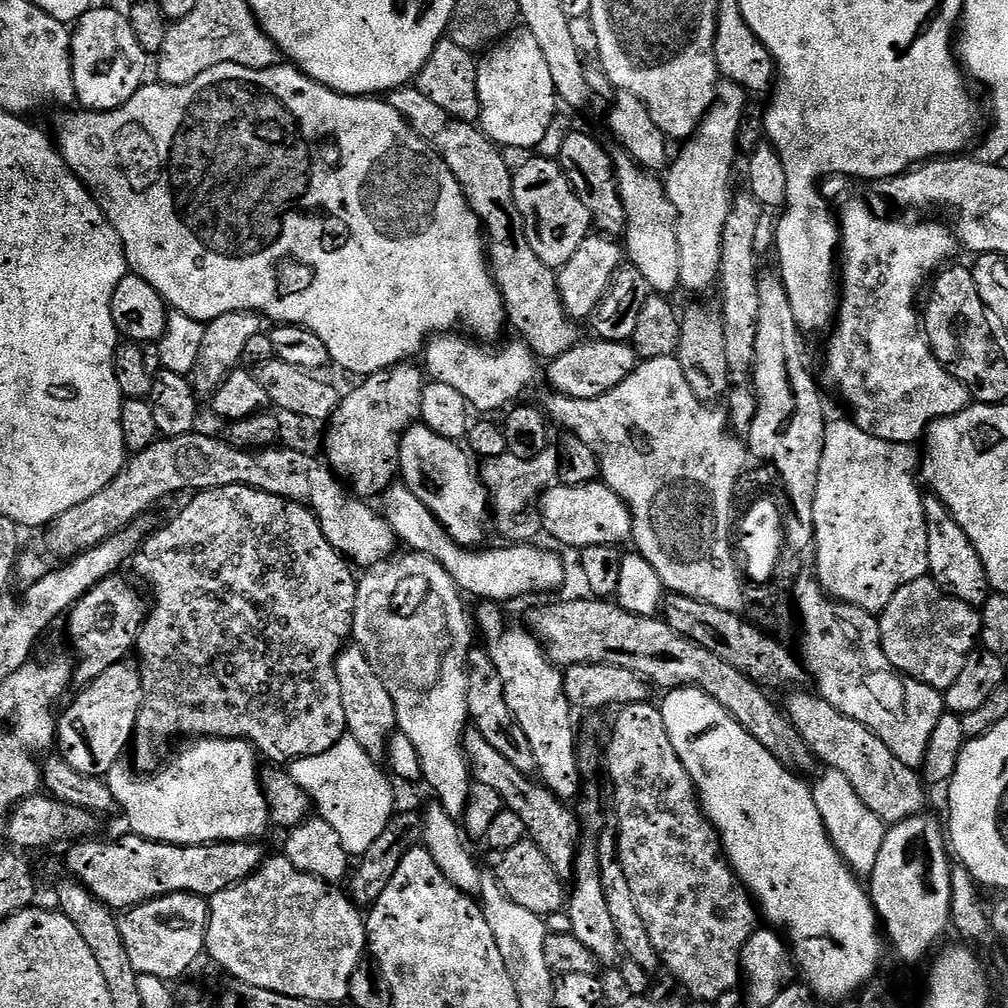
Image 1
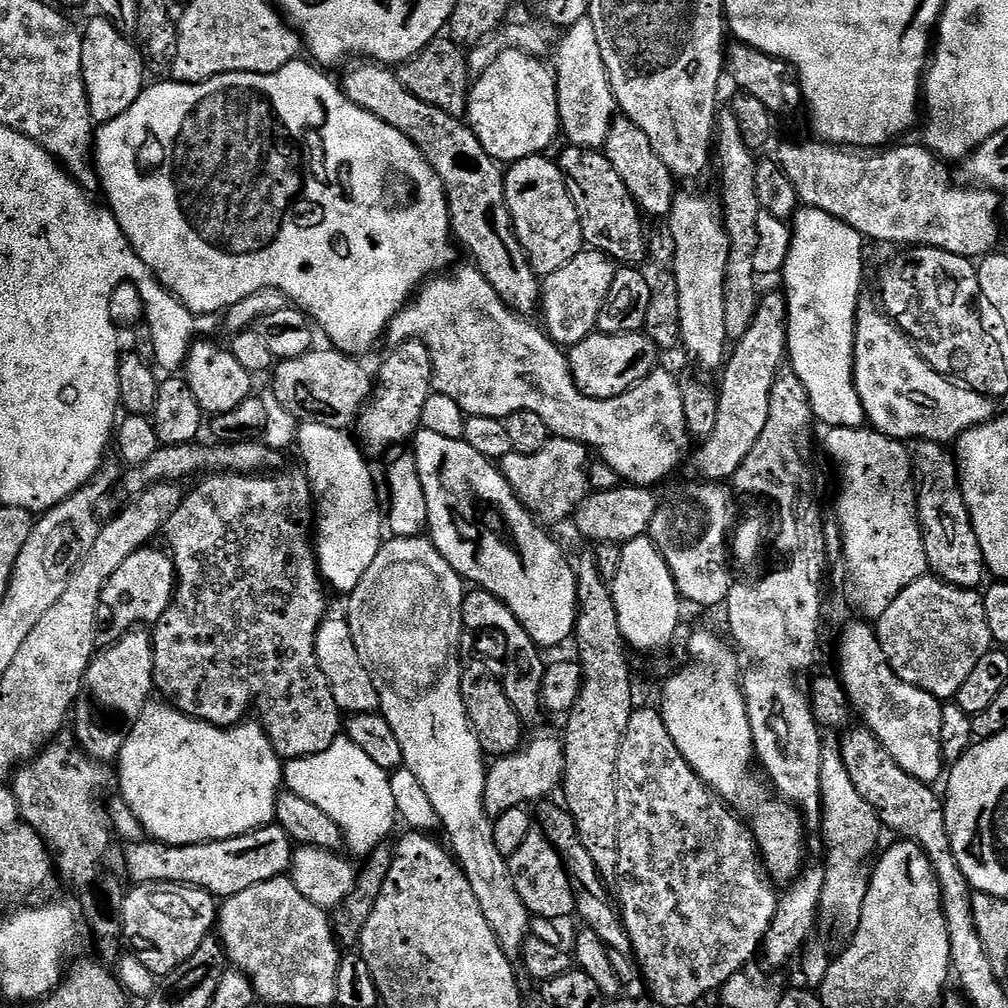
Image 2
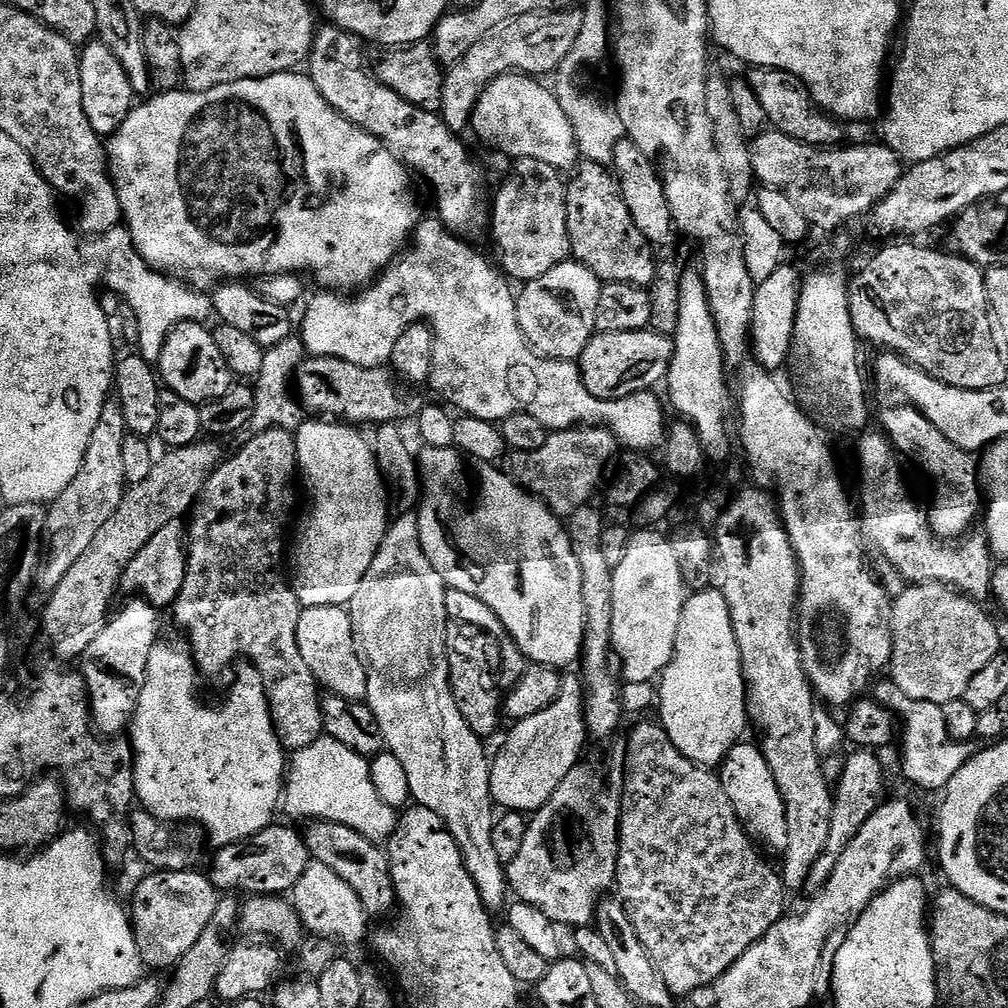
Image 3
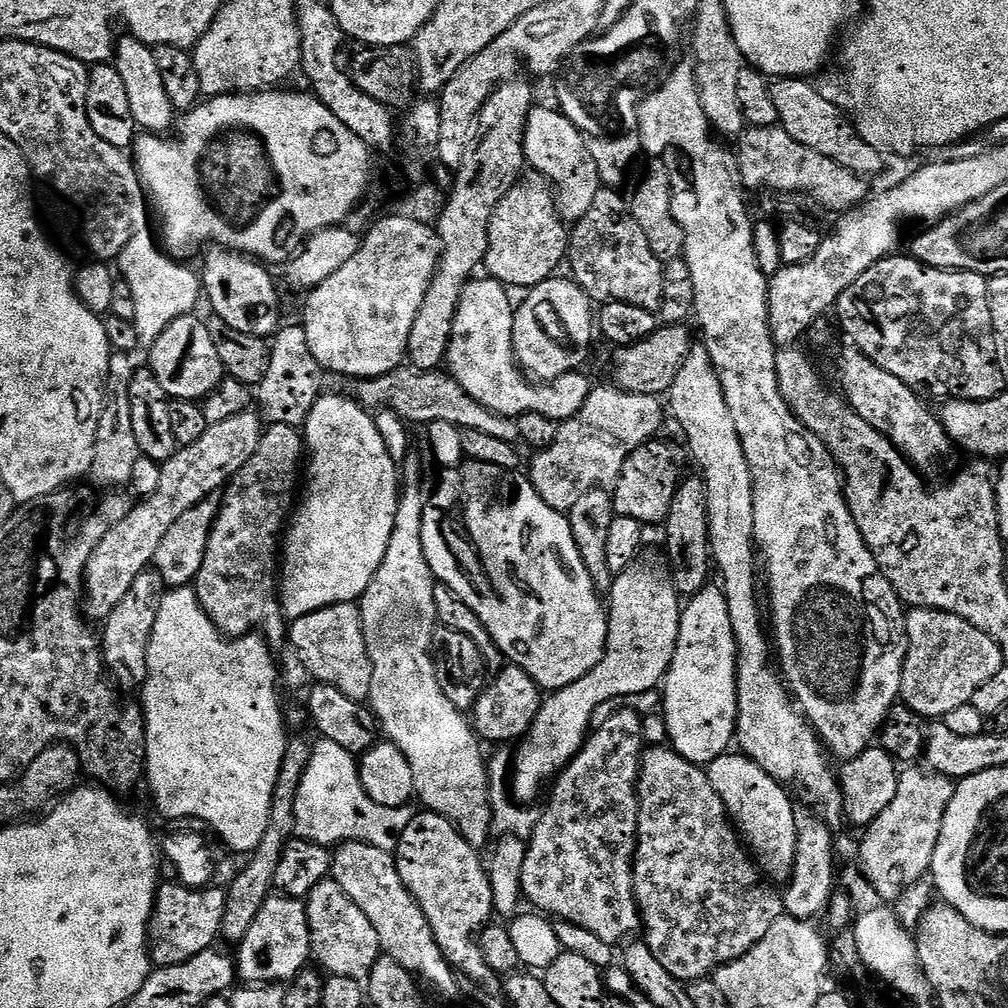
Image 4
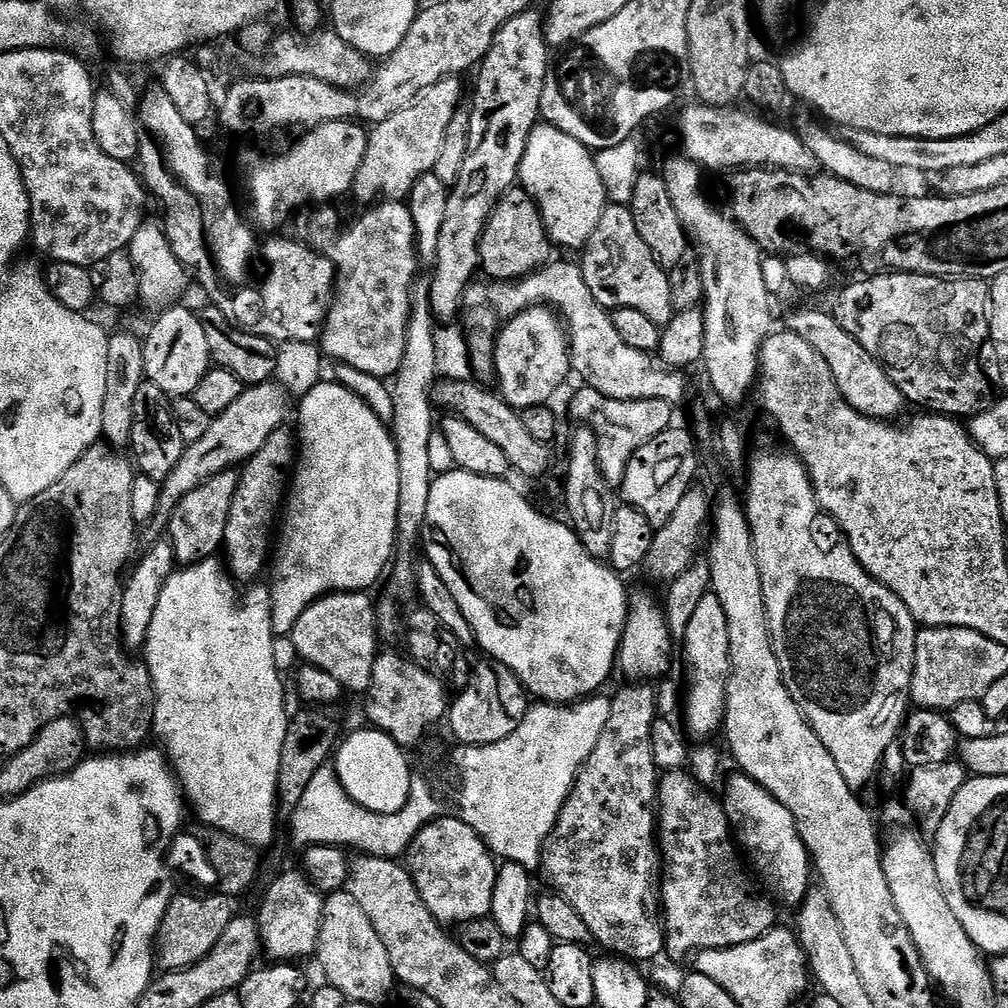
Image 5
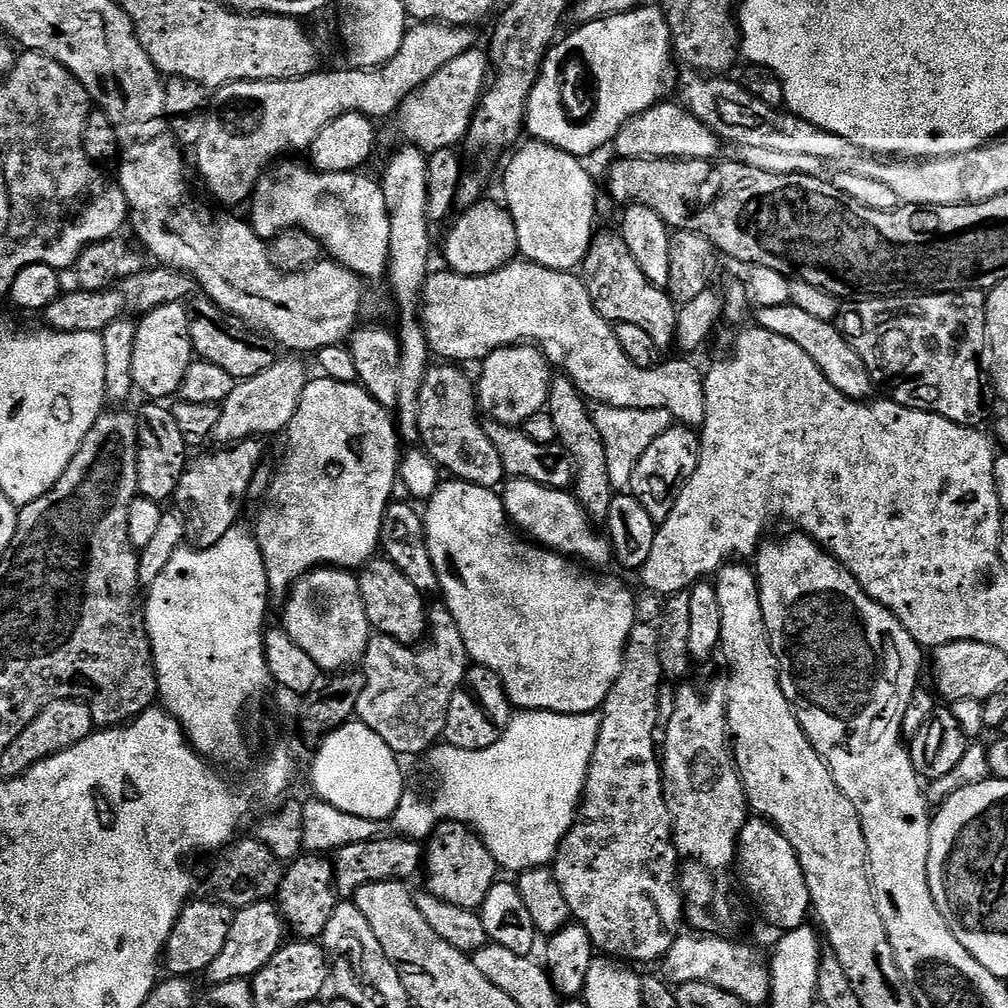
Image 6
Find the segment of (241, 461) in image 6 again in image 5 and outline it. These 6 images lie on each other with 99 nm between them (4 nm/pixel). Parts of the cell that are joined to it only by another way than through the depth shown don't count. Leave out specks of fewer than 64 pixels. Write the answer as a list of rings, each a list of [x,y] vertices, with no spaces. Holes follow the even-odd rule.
[[[229,470],[222,474],[214,474],[206,482],[199,484],[190,494],[186,494],[172,511],[167,535],[172,541],[172,549],[176,555],[177,565],[187,566],[199,564],[217,555],[223,545],[226,532],[226,518],[230,514],[230,506],[234,502],[234,490],[238,490],[239,475]]]

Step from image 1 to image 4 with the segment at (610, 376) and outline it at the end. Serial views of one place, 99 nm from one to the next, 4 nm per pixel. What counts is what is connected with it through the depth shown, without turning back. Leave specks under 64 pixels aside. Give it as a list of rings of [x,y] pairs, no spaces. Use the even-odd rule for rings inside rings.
[[[664,324],[657,327],[650,338],[637,344],[626,344],[615,349],[616,357],[612,360],[612,376],[615,387],[630,394],[663,397],[674,386],[674,378],[678,378],[678,370],[686,362],[686,354],[690,354],[694,337],[688,333],[689,325]]]

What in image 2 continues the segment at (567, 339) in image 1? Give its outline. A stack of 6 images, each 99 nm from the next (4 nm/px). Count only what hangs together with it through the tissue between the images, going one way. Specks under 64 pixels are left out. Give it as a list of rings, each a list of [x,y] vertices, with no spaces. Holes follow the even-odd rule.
[[[372,62],[365,63],[366,66],[358,66],[350,71],[340,85],[346,95],[355,105],[382,118],[387,125],[401,130],[402,134],[416,146],[425,158],[430,162],[433,170],[443,182],[444,193],[447,196],[448,213],[452,219],[452,234],[458,241],[461,249],[468,248],[471,259],[476,269],[494,286],[496,293],[502,298],[502,302],[517,314],[532,314],[528,312],[537,311],[540,308],[540,297],[542,295],[542,280],[536,275],[536,271],[530,266],[528,256],[522,250],[522,246],[516,237],[516,231],[512,229],[510,210],[505,200],[505,171],[499,162],[489,156],[484,150],[480,140],[470,129],[469,125],[457,116],[446,114],[436,106],[424,103],[405,90],[401,80],[395,71]]]

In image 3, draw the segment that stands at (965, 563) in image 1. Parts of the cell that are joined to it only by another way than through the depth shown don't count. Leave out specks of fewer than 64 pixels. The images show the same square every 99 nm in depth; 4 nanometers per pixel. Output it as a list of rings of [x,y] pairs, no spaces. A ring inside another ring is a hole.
[[[900,407],[904,408],[881,410],[883,435],[903,459],[905,456],[920,471],[924,479],[924,492],[928,495],[926,515],[932,535],[945,542],[959,541],[969,535],[968,527],[975,522],[976,515],[982,512],[982,484],[978,479],[977,461],[973,453],[954,446],[954,442],[950,442],[950,438],[946,438],[946,434],[942,434],[938,426],[934,426],[916,408]]]

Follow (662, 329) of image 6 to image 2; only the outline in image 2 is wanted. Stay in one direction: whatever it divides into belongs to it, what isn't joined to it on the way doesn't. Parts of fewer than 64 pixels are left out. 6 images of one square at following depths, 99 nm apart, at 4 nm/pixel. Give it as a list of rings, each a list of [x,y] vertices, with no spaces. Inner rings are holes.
[[[568,146],[558,163],[570,190],[570,198],[578,210],[585,245],[591,251],[601,252],[617,265],[643,265],[644,255],[648,252],[648,240],[644,237],[646,220],[610,159],[604,156],[603,151],[594,148]]]

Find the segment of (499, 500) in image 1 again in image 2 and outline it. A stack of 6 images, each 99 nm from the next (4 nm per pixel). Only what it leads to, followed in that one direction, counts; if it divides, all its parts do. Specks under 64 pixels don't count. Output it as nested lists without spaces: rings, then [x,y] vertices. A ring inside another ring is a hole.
[[[552,436],[538,454],[506,454],[498,467],[504,473],[506,482],[512,487],[517,499],[544,526],[560,524],[571,517],[580,504],[590,494],[588,470],[590,450],[576,440],[567,440],[561,436]]]

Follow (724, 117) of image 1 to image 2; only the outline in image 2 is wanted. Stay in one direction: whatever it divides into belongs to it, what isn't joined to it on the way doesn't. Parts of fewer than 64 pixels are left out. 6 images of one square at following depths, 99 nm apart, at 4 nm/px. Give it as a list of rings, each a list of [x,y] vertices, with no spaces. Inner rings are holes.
[[[681,191],[676,196],[672,213],[666,217],[672,235],[670,271],[678,286],[678,310],[682,314],[680,343],[704,371],[723,369],[730,339],[726,332],[724,275],[730,256],[730,238],[724,229],[724,214],[715,199],[696,192]]]

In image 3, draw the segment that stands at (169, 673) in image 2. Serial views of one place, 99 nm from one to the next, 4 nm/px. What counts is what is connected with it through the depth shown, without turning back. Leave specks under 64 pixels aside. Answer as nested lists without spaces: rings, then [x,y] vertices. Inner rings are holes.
[[[270,428],[265,433],[258,433],[248,438],[248,441],[229,455],[216,472],[208,479],[200,499],[194,505],[191,513],[192,528],[190,524],[190,545],[188,555],[188,577],[184,579],[184,588],[180,591],[174,611],[176,611],[176,624],[185,632],[187,643],[192,649],[192,659],[201,677],[220,676],[228,667],[231,669],[237,663],[236,659],[241,656],[241,661],[247,662],[251,667],[258,670],[258,674],[264,683],[264,689],[268,695],[268,706],[272,709],[272,725],[276,731],[276,736],[280,740],[280,747],[289,753],[302,750],[314,742],[318,742],[324,731],[324,702],[322,699],[322,689],[320,684],[310,674],[310,666],[306,666],[302,658],[302,650],[298,648],[298,620],[302,611],[300,599],[296,597],[296,589],[290,583],[290,576],[284,573],[284,539],[288,536],[288,527],[292,524],[292,515],[296,512],[296,480],[298,484],[298,461],[296,458],[296,438],[291,432],[286,432],[280,428]]]

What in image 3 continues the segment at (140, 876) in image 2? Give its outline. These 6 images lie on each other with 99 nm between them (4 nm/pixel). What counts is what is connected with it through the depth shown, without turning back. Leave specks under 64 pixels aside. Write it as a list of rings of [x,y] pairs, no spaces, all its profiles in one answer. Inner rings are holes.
[[[279,822],[263,828],[248,840],[240,840],[237,844],[225,844],[215,850],[217,852],[212,860],[210,879],[212,885],[224,894],[248,892],[244,894],[284,896],[293,891],[313,861],[303,835],[292,828],[283,828]]]

